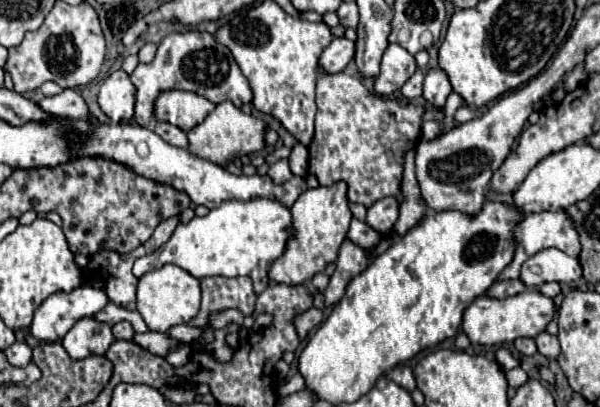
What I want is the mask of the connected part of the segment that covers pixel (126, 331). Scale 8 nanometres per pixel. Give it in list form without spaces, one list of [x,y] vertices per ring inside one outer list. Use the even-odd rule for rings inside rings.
[[[121,321],[121,323],[115,323],[113,325],[113,335],[115,335],[115,339],[133,339],[133,335],[135,335],[135,331],[133,331],[133,327],[131,327],[131,323],[127,323],[127,321]]]

